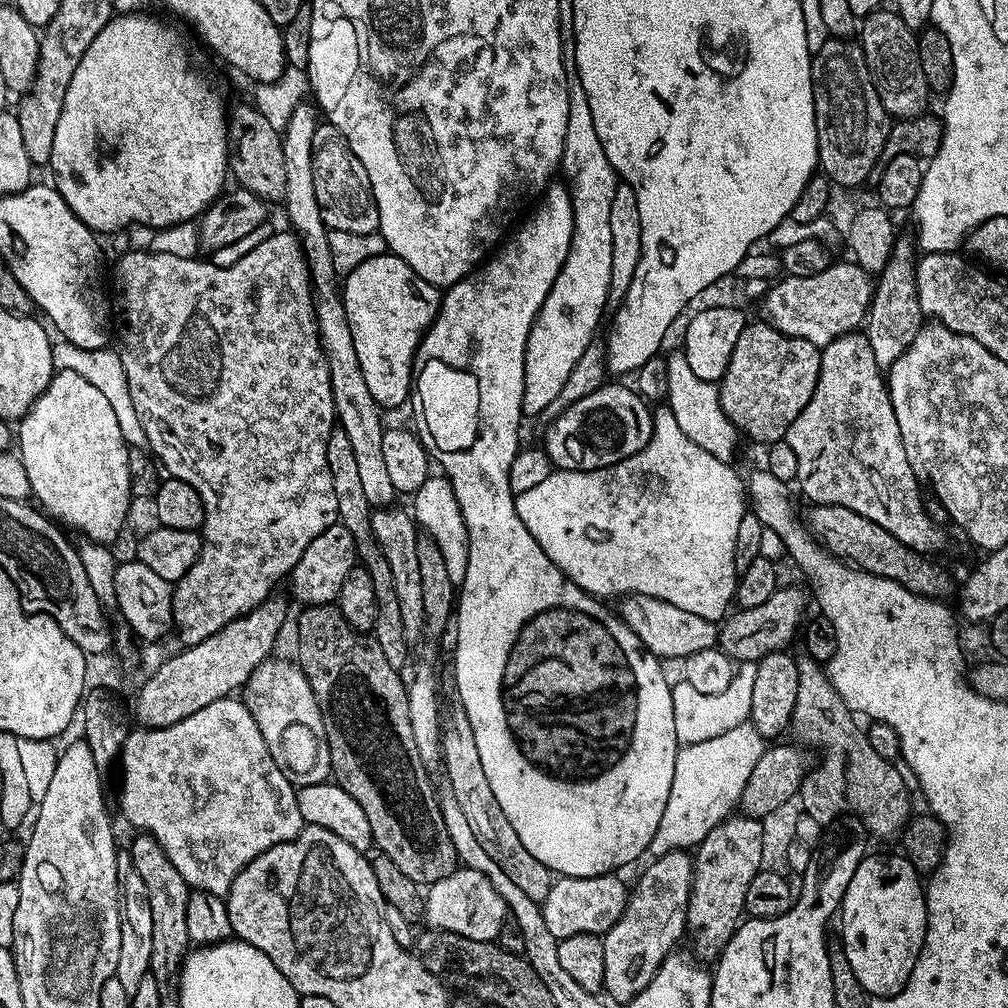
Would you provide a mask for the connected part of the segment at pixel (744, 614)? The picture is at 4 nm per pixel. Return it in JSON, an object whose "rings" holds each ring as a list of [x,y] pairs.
{"rings":[[[777,587],[774,594],[770,594],[770,598],[766,598],[766,602],[762,602],[762,606],[754,606],[753,608],[742,608],[733,611],[719,625],[718,628],[718,647],[727,654],[734,662],[755,662],[761,660],[766,654],[771,652],[783,652],[789,647],[788,643],[796,636],[796,631],[801,631],[800,619],[804,616],[804,592],[800,588],[784,588]]]}

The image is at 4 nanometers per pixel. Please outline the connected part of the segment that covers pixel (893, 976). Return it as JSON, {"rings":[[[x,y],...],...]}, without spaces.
{"rings":[[[903,854],[865,855],[838,911],[844,953],[869,997],[897,996],[918,962],[928,929],[928,902],[921,873]]]}

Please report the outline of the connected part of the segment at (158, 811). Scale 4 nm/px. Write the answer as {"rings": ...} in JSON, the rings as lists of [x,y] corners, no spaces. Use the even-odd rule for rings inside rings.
{"rings":[[[240,698],[210,702],[210,706],[202,706],[202,710],[190,714],[190,718],[182,718],[182,722],[174,722],[165,728],[140,726],[129,731],[126,742],[120,751],[119,772],[121,814],[136,827],[136,830],[156,839],[158,846],[162,846],[166,858],[170,862],[174,862],[174,870],[178,870],[178,874],[182,874],[182,878],[187,882],[189,889],[197,892],[209,892],[215,896],[227,897],[234,878],[255,856],[270,850],[274,846],[285,844],[287,840],[293,840],[306,826],[302,814],[298,810],[296,788],[286,778],[286,774],[282,774],[282,770],[278,770],[274,758],[270,758],[266,738],[262,738],[262,730],[258,730],[258,722],[254,722],[250,710],[245,706],[243,699]]]}

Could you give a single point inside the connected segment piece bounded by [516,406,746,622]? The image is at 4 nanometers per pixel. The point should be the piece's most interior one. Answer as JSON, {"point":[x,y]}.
{"point":[660,525]}

